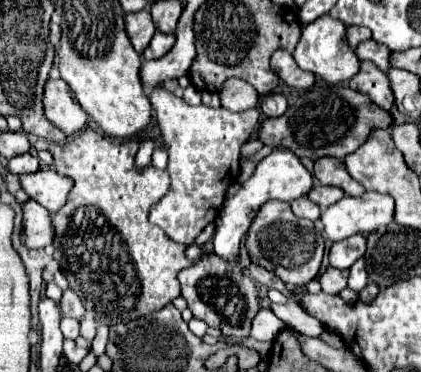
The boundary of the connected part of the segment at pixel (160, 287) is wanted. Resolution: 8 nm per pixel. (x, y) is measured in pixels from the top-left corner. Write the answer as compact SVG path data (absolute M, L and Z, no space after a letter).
M90 128L74 136L74 140L56 144L52 150L58 174L70 176L74 180L74 188L68 196L66 206L62 206L62 210L58 210L52 218L52 224L56 226L54 258L60 262L60 268L68 278L70 288L78 294L84 308L90 310L94 318L106 326L114 326L120 322L134 320L138 316L146 316L150 312L158 312L160 308L170 304L174 298L180 296L180 284L176 278L178 272L196 264L196 260L186 258L186 246L172 242L170 238L166 238L164 232L156 230L156 226L150 224L148 212L160 202L160 198L170 188L170 178L166 172L158 172L154 168L136 172L136 150L136 140L118 144Z

